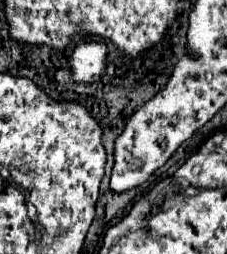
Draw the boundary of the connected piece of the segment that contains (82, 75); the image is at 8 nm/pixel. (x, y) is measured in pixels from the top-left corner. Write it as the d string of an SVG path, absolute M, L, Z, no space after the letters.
M81 43L71 53L71 69L73 79L79 83L91 83L105 71L105 55L107 47L101 43Z

